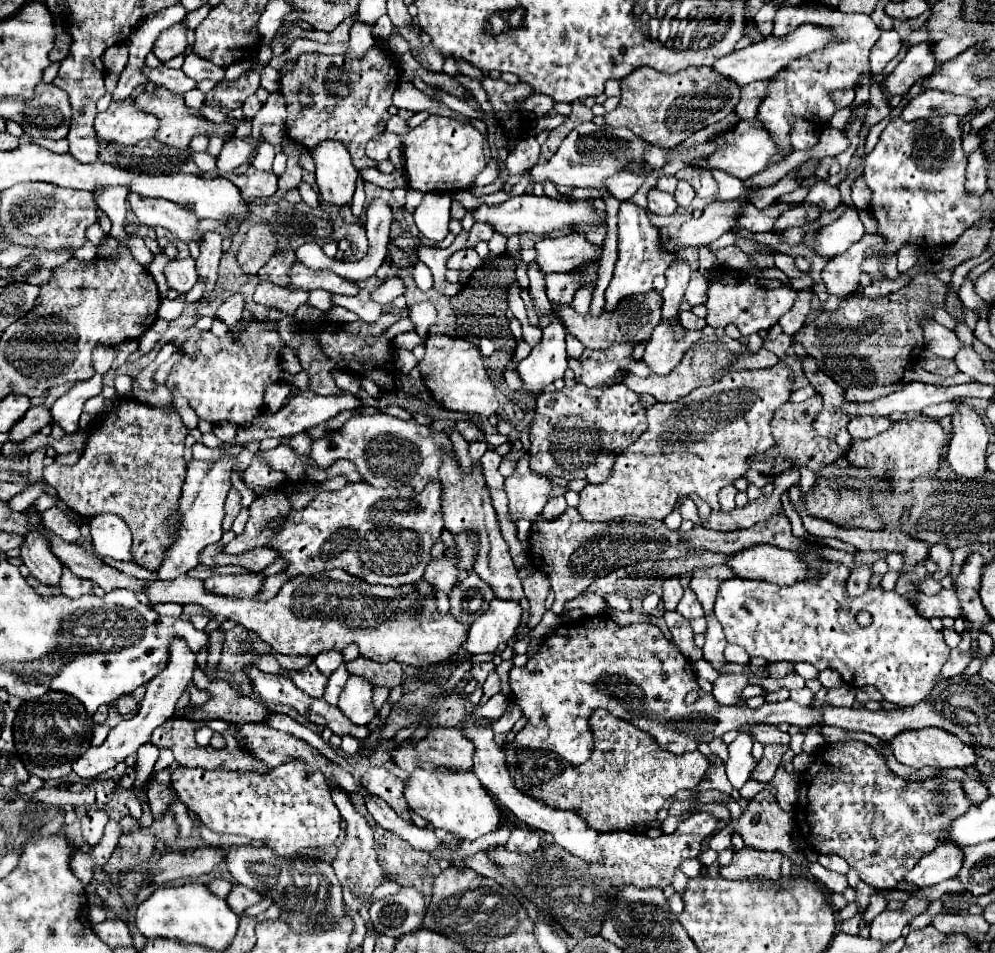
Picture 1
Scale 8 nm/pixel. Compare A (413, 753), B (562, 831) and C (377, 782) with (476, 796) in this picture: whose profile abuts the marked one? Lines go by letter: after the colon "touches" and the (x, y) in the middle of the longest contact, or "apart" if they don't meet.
A: touches (441, 768)
B: touches (488, 791)
C: touches (404, 796)

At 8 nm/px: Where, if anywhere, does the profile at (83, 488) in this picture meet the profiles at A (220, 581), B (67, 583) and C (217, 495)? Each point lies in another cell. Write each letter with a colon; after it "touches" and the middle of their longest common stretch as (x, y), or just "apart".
A: apart
B: apart
C: touches (181, 488)

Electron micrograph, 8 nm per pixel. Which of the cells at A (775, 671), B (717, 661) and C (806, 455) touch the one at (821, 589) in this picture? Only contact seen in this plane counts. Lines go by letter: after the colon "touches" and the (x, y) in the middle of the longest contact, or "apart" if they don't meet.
A: touches (782, 661)
B: touches (722, 630)
C: apart

